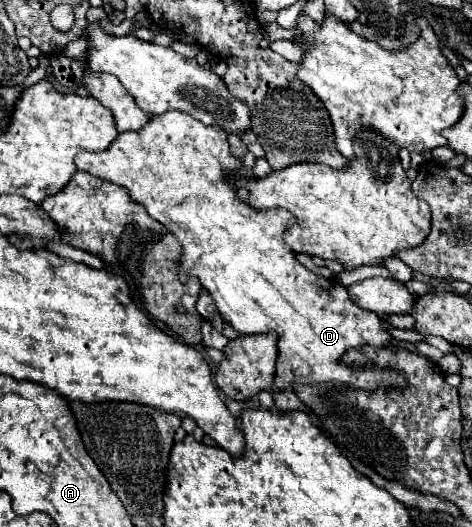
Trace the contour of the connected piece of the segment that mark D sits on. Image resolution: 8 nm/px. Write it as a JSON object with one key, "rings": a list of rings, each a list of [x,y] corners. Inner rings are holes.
{"rings":[[[166,111],[164,115],[154,115],[148,119],[148,123],[140,129],[140,131],[122,131],[112,143],[108,149],[104,151],[78,151],[80,155],[76,155],[74,163],[80,171],[86,171],[86,173],[92,173],[100,179],[106,179],[106,181],[112,181],[112,183],[118,183],[122,187],[128,189],[130,193],[130,199],[138,205],[142,205],[148,215],[152,219],[156,219],[160,225],[164,225],[178,241],[180,241],[180,247],[182,247],[182,255],[180,255],[180,261],[178,261],[178,271],[180,271],[180,281],[188,281],[190,277],[198,277],[202,287],[206,287],[222,315],[222,319],[230,321],[230,325],[240,333],[240,335],[246,335],[246,333],[264,333],[264,331],[276,331],[278,333],[278,365],[276,365],[276,379],[274,379],[274,387],[278,389],[284,389],[284,387],[294,387],[296,383],[332,383],[332,385],[348,385],[348,387],[356,387],[356,389],[374,389],[376,385],[378,387],[396,387],[396,385],[406,385],[404,383],[404,377],[394,373],[394,371],[378,371],[376,369],[350,369],[342,363],[338,363],[338,359],[352,347],[358,347],[358,345],[390,345],[390,335],[388,331],[382,327],[380,323],[380,317],[372,311],[366,311],[366,309],[360,309],[358,305],[354,305],[350,299],[348,299],[348,293],[346,293],[346,287],[340,285],[338,281],[330,281],[330,279],[324,279],[320,275],[314,275],[312,271],[308,271],[306,267],[302,267],[296,259],[294,259],[294,253],[292,249],[282,241],[282,233],[288,225],[292,225],[292,213],[284,211],[284,209],[270,209],[270,211],[254,211],[248,203],[240,201],[238,195],[234,193],[234,189],[230,187],[228,179],[226,179],[226,173],[232,173],[234,169],[242,167],[240,161],[236,157],[230,155],[230,147],[228,147],[228,139],[226,139],[226,131],[220,129],[218,125],[204,125],[200,121],[196,121],[194,117],[190,117],[188,113],[184,111]]]}

